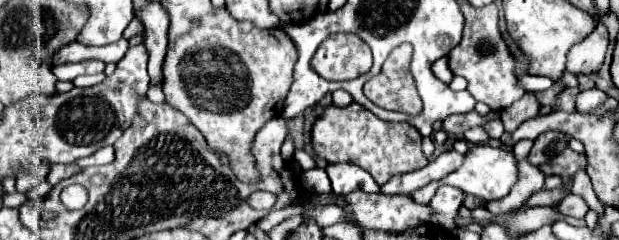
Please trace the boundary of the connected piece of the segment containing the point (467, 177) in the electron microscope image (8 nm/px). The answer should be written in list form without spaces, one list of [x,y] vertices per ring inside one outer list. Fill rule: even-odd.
[[[476,145],[476,147],[472,147],[468,151],[466,161],[462,163],[460,169],[452,171],[448,177],[444,177],[440,181],[430,181],[428,185],[424,185],[424,189],[416,189],[416,193],[412,193],[410,197],[416,203],[428,203],[442,183],[450,183],[450,185],[462,189],[464,193],[472,193],[472,195],[482,197],[486,201],[494,201],[494,199],[506,197],[510,193],[510,187],[516,183],[516,179],[518,179],[516,159],[514,159],[512,151],[506,151],[506,149],[500,149],[500,147],[492,147],[492,145]]]

